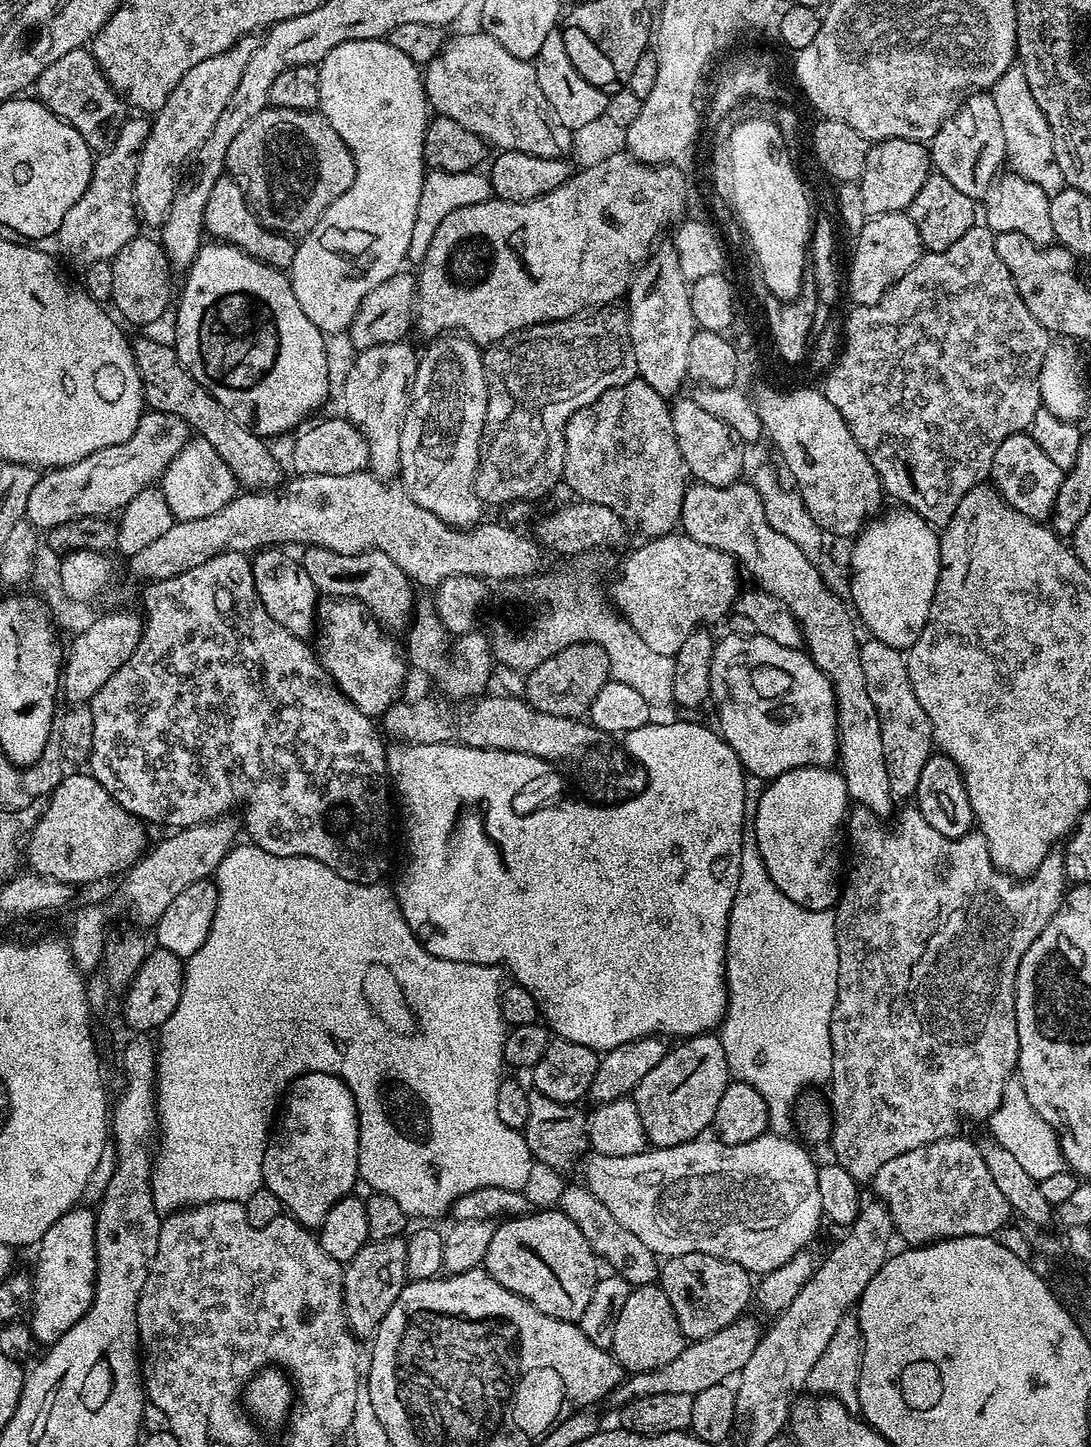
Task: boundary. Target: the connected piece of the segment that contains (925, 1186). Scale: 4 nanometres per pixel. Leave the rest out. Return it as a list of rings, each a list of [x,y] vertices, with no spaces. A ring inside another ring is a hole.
[[[949,1138],[935,1140],[918,1146],[896,1158],[884,1161],[878,1174],[870,1182],[870,1188],[877,1192],[879,1203],[886,1206],[892,1219],[893,1229],[909,1245],[923,1246],[929,1242],[946,1240],[953,1236],[992,1236],[1010,1216],[1008,1199],[990,1176],[990,1170],[983,1160],[979,1147],[968,1140]]]

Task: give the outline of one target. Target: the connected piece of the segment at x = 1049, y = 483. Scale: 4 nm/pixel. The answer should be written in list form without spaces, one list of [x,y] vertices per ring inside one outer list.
[[[1028,434],[1003,440],[992,458],[990,481],[992,480],[991,487],[995,495],[1013,513],[1032,522],[1044,522],[1040,520],[1046,519],[1047,516],[1049,519],[1053,515],[1061,479],[1062,470],[1050,462],[1040,444]]]

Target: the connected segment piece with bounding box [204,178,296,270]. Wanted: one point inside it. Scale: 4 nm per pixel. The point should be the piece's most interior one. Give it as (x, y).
(228, 217)

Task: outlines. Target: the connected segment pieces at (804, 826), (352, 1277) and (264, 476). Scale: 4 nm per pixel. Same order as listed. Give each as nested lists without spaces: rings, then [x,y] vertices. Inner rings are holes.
[[[752,634],[752,637],[728,636],[725,640],[717,639],[712,650],[708,691],[711,703],[716,703],[716,712],[720,715],[719,731],[736,751],[741,765],[756,778],[781,775],[769,788],[767,785],[755,801],[754,843],[760,857],[764,859],[770,878],[794,902],[804,908],[823,911],[831,909],[842,895],[840,848],[836,843],[839,842],[840,836],[842,840],[842,825],[845,823],[850,801],[843,775],[839,771],[819,772],[816,768],[796,768],[799,764],[828,764],[837,759],[838,705],[831,680],[811,656],[803,651],[795,652],[794,649],[795,647],[779,644],[759,634]]]
[[[403,1235],[391,1236],[385,1240],[369,1239],[356,1252],[351,1253],[349,1264],[344,1268],[344,1310],[348,1317],[348,1327],[357,1337],[371,1337],[380,1327],[388,1307],[400,1296],[406,1283],[406,1240]]]
[[[156,340],[135,341],[136,364],[140,368],[140,380],[144,383],[144,398],[149,409],[179,416],[189,429],[197,428],[199,435],[226,462],[237,485],[244,490],[268,490],[280,480],[280,468],[267,448],[247,424],[242,424],[226,411],[208,392],[201,381],[196,380],[180,365],[180,359],[171,343],[159,344]]]

